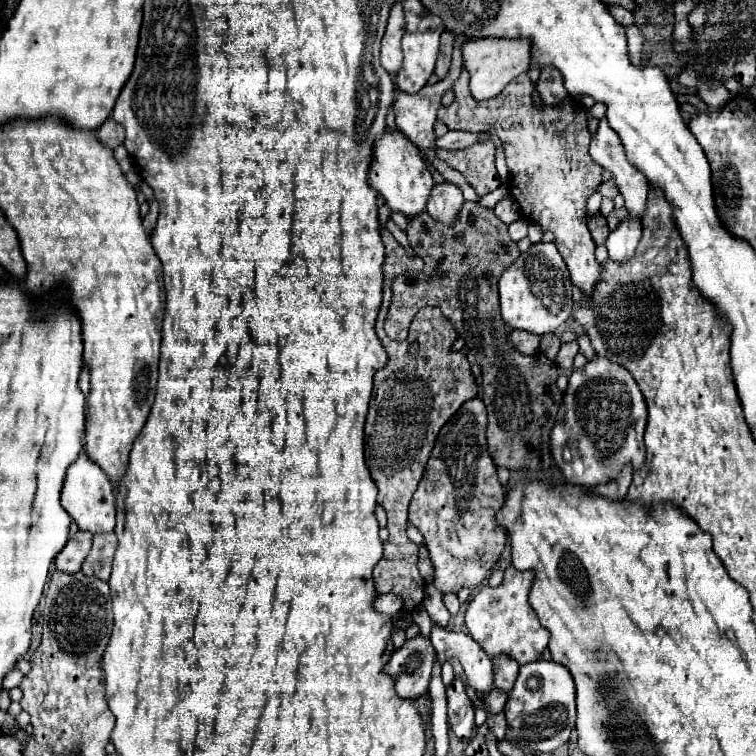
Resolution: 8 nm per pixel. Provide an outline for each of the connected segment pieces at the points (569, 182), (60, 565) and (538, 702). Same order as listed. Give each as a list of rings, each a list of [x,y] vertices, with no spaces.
[[[465,69],[461,71],[459,79],[453,85],[455,101],[449,107],[439,109],[439,119],[455,131],[471,131],[471,133],[481,133],[487,131],[491,135],[497,135],[505,147],[507,155],[507,167],[511,173],[511,195],[519,203],[519,211],[525,219],[531,223],[541,225],[543,231],[549,231],[555,235],[555,245],[559,253],[563,255],[567,269],[571,273],[571,281],[575,287],[583,291],[583,295],[589,299],[593,297],[593,291],[601,283],[601,263],[595,259],[595,243],[593,237],[587,229],[587,199],[593,191],[597,191],[603,183],[603,167],[593,163],[589,155],[589,143],[591,143],[591,133],[587,129],[587,117],[585,109],[579,101],[565,101],[559,107],[545,107],[545,111],[537,111],[531,101],[531,81],[529,75],[523,73],[517,79],[513,79],[501,95],[487,99],[487,101],[477,101],[471,97],[469,91],[469,77],[465,75]]]
[[[79,531],[73,539],[67,541],[65,549],[61,549],[61,553],[55,559],[55,565],[59,571],[73,575],[81,571],[81,565],[89,551],[91,551],[91,535],[85,535]]]
[[[537,661],[519,669],[515,687],[509,693],[503,711],[509,735],[515,745],[527,753],[531,751],[555,751],[569,741],[575,727],[575,687],[573,677],[565,667],[553,661]]]

